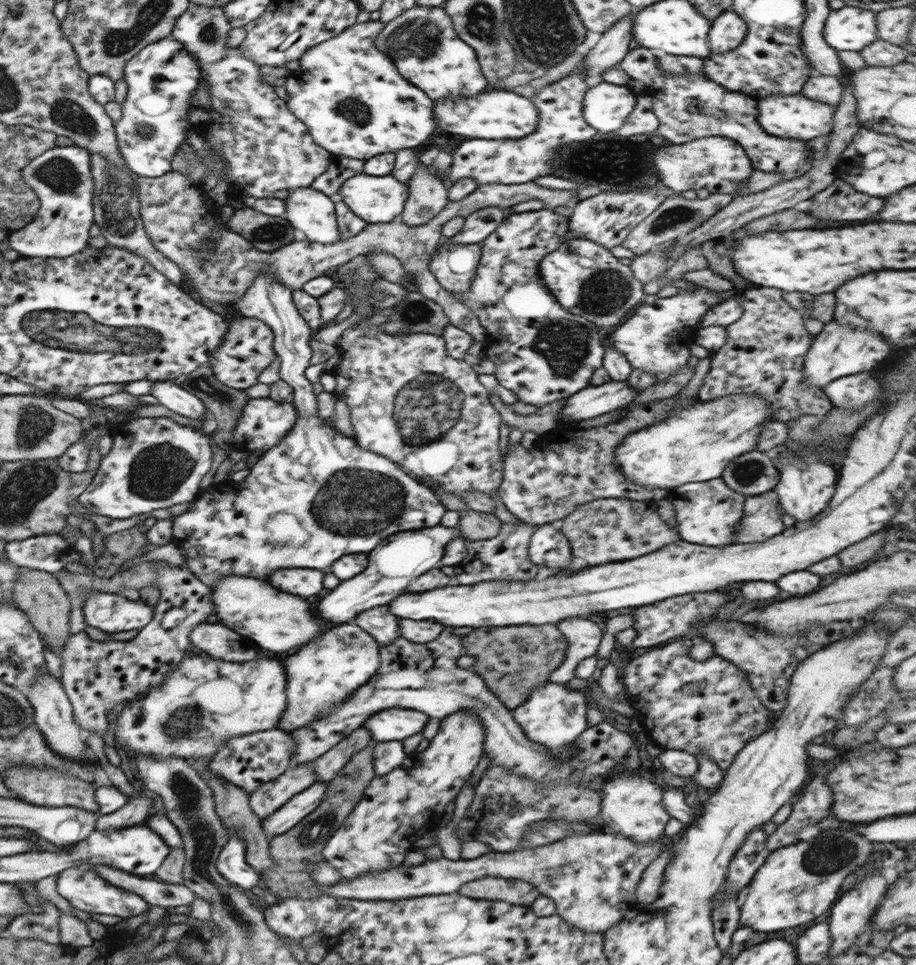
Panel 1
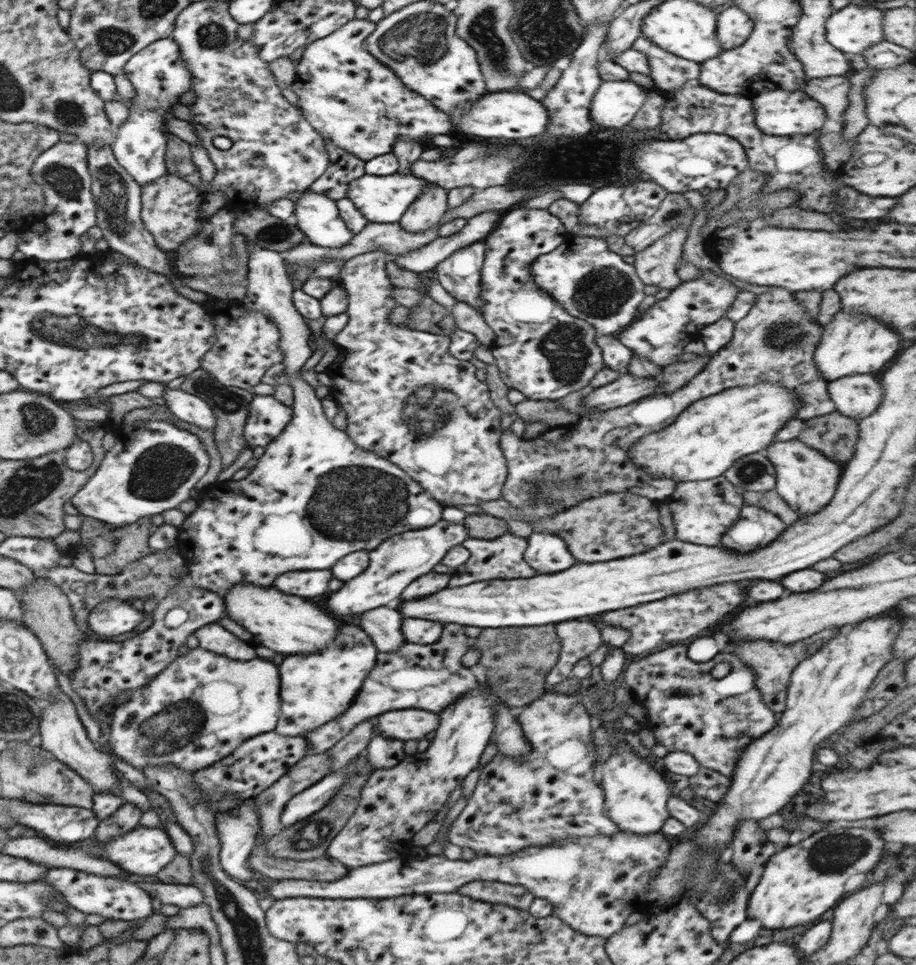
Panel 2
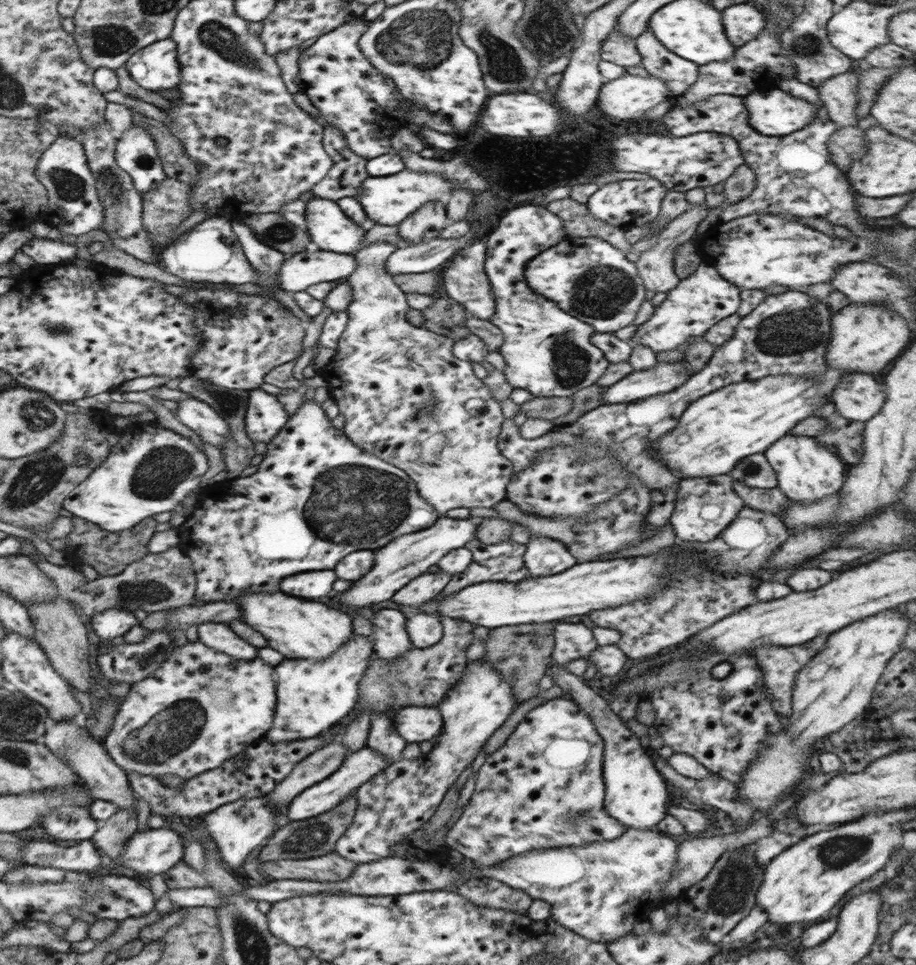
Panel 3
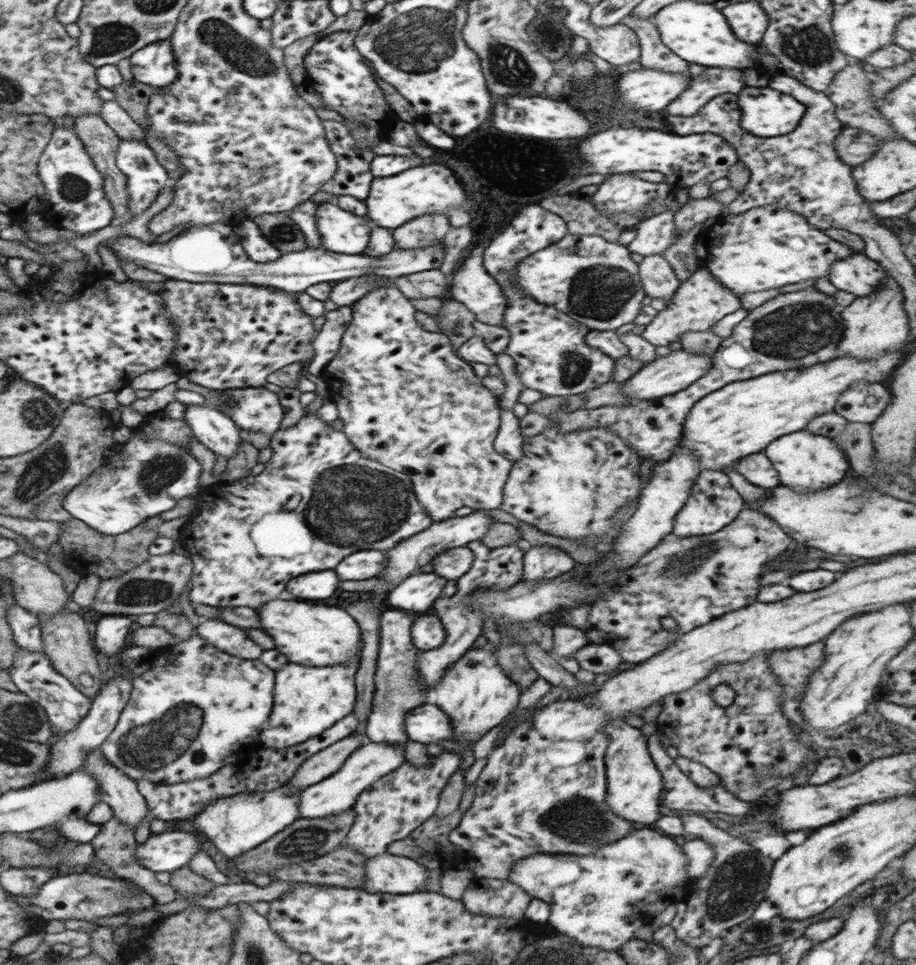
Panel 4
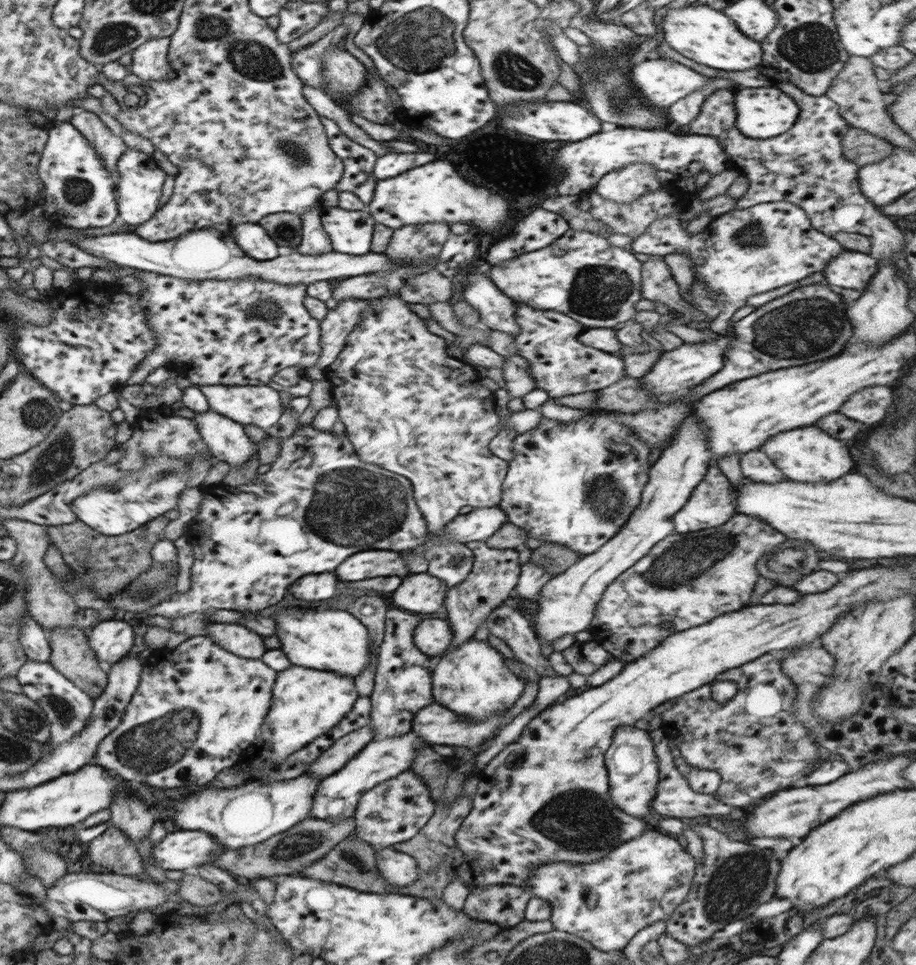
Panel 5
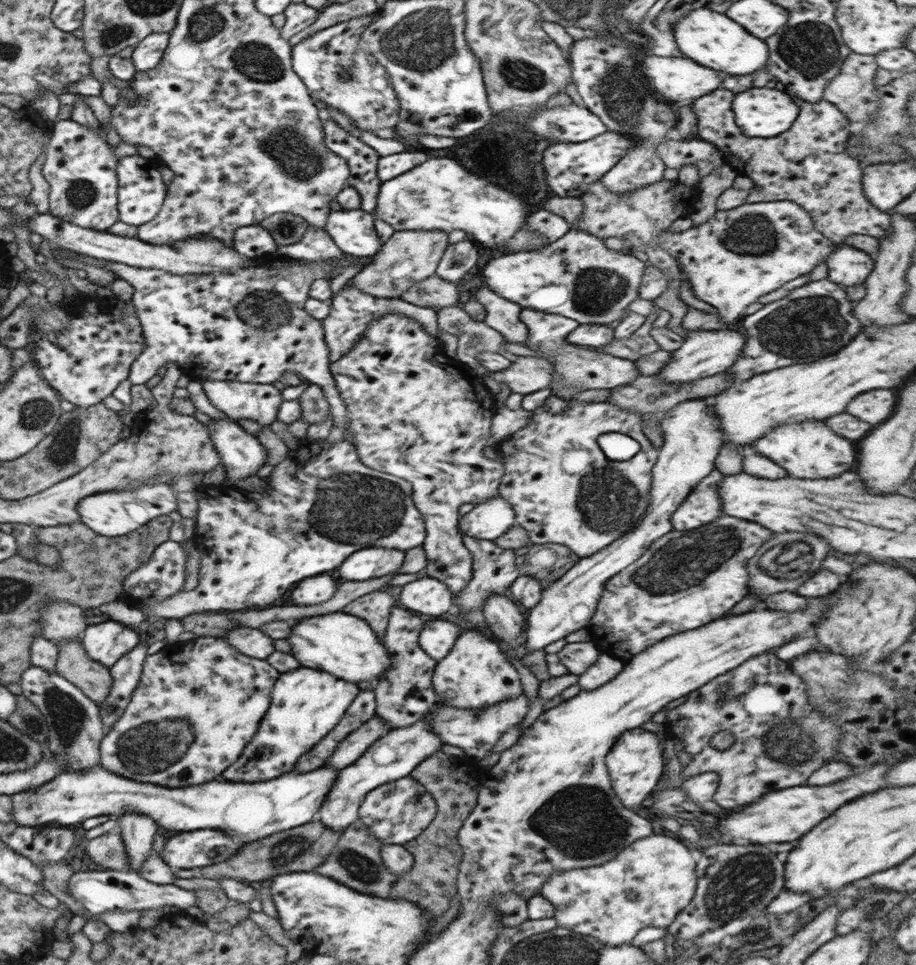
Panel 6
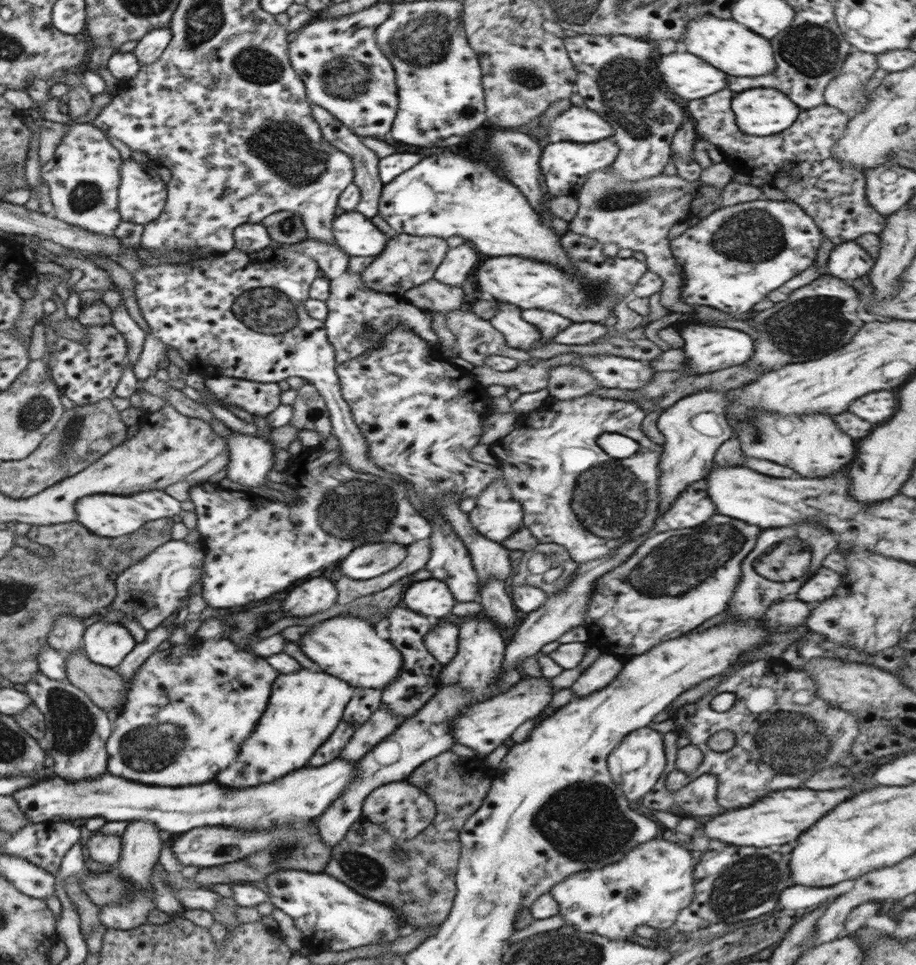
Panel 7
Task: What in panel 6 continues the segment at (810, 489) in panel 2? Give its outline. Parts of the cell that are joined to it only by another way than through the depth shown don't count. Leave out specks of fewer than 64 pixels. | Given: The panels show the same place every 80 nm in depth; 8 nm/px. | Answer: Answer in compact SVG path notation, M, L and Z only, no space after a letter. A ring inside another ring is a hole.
M824 420L780 424L752 445L751 451L769 458L786 470L788 476L794 478L834 478L843 472L850 471L852 464L856 462L852 442L836 436L834 431L826 426Z

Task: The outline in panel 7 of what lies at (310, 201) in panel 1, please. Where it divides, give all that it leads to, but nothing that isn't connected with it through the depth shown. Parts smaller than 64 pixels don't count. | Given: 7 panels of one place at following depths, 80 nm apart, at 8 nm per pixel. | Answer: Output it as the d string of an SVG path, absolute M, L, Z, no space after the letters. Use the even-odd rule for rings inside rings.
M345 211L335 216L332 232L337 244L348 256L373 258L384 250L389 235L380 232L371 218L361 212Z

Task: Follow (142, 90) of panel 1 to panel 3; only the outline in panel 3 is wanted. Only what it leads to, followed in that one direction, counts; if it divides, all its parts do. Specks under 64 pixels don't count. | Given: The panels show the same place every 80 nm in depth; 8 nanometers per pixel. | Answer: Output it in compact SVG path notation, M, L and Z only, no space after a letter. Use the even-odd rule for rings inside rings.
M170 37L135 51L124 65L136 84L153 93L179 88L181 83L177 44ZM134 122L117 139L115 161L122 170L125 170L131 176L134 186L142 198L145 192L160 186L162 181L167 177L162 166L161 158L158 156L158 149L153 136L144 127Z

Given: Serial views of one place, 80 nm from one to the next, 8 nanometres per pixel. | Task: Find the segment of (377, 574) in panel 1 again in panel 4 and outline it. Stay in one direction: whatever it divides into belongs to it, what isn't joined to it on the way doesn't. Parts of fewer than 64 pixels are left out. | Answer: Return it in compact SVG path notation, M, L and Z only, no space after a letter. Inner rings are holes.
M479 509L464 517L450 517L440 522L433 522L426 530L415 534L413 537L408 537L406 541L402 541L386 551L388 566L386 566L386 570L382 570L380 578L390 582L392 588L396 588L404 578L421 573L422 566L430 563L443 550L465 546L472 541L480 541L492 521L496 520Z

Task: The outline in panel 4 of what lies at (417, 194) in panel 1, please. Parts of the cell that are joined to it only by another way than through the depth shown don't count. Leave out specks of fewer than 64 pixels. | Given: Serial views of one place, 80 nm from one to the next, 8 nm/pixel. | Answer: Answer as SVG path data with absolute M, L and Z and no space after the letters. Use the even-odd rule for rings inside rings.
M426 213L393 229L395 248L425 249L443 242L450 228L449 217L444 213Z

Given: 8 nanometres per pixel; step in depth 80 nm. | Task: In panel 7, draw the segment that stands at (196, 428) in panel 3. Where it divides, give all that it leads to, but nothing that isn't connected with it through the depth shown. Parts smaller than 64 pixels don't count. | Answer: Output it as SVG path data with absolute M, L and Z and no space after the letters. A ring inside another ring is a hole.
M236 431L226 437L226 443L229 452L225 466L227 477L247 487L268 486L270 482L266 474L273 468L274 462L272 444Z

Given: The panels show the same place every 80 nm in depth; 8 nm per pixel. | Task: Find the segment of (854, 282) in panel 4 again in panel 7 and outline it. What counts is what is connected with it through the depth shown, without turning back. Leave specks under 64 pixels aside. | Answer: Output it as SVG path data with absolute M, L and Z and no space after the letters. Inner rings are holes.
M855 240L835 245L829 254L828 272L842 280L856 280L868 274L874 266L874 260L866 254Z

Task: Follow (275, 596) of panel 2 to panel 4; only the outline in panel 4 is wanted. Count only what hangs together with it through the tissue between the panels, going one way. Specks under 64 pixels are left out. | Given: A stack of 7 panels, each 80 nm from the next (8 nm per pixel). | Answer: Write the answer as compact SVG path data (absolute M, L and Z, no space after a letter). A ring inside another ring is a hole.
M274 600L255 608L260 618L260 624L268 636L274 638L276 648L286 655L290 662L304 666L332 666L350 662L360 655L356 650L362 650L360 627L354 618L334 606L314 606L298 600Z

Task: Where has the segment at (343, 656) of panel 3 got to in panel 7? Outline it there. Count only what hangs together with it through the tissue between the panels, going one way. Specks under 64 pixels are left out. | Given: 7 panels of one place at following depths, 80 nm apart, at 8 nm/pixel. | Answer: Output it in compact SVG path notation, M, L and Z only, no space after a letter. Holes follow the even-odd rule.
M302 668L294 674L279 674L254 734L242 743L236 762L218 773L216 782L230 790L252 788L276 782L306 767L308 759L330 738L342 720L342 712L353 694L354 686L324 671Z

